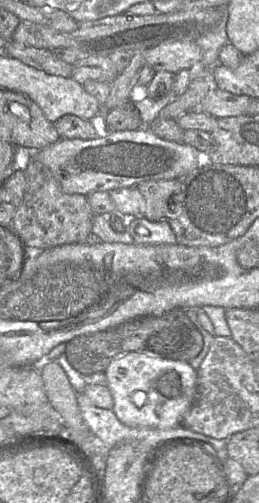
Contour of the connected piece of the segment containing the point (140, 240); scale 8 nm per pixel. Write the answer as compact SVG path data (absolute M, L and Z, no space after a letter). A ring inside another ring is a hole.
M134 216L134 219L128 225L127 232L134 238L136 244L172 245L177 243L168 220L153 222L144 216Z

